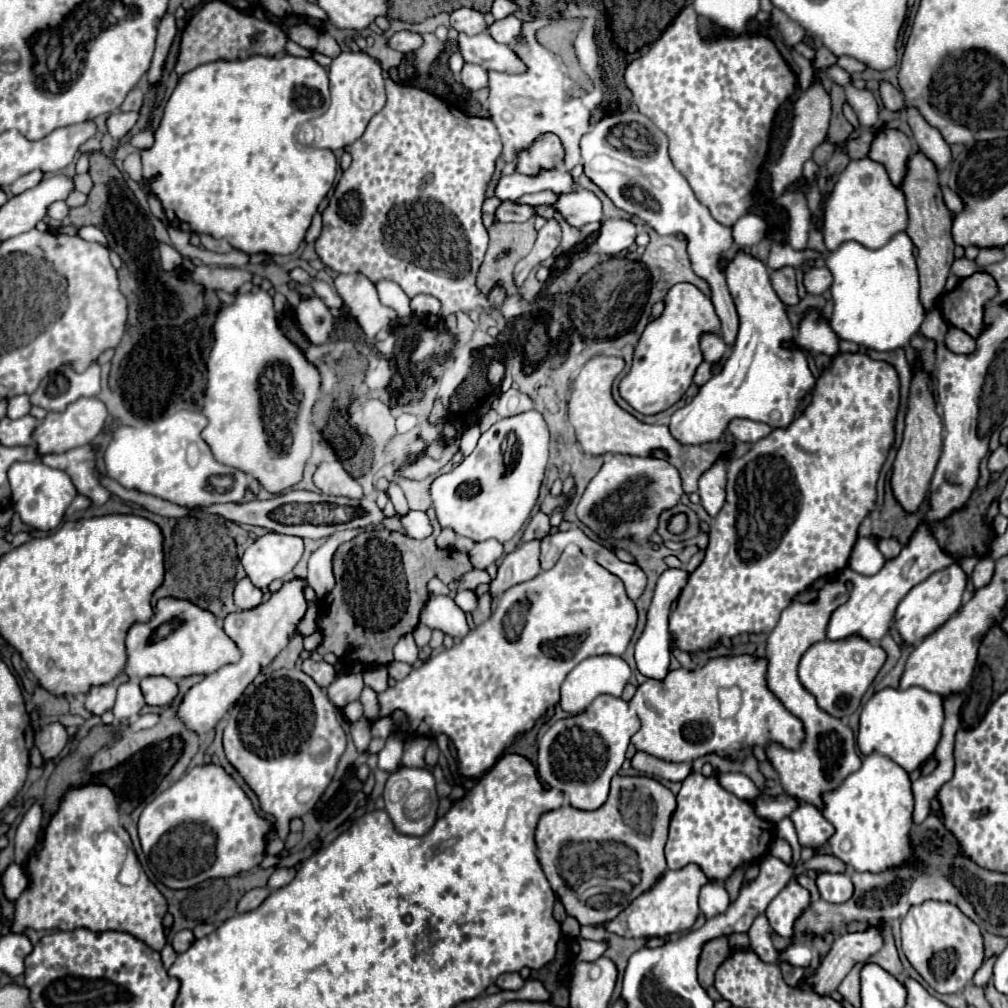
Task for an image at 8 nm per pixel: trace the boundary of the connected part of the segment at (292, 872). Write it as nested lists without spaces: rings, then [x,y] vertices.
[[[280,866],[280,868],[276,868],[274,874],[270,876],[268,888],[272,888],[272,890],[282,888],[282,886],[286,886],[294,876],[296,876],[296,868],[284,868],[284,866]]]

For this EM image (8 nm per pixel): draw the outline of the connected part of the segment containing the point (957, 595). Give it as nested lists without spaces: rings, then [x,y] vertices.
[[[952,564],[944,570],[934,572],[932,576],[928,576],[924,582],[916,584],[898,604],[896,612],[894,612],[894,624],[902,636],[904,646],[916,646],[920,644],[926,636],[930,636],[932,632],[936,632],[952,614],[958,612],[958,608],[962,606],[962,594],[966,590],[966,574],[958,564]]]

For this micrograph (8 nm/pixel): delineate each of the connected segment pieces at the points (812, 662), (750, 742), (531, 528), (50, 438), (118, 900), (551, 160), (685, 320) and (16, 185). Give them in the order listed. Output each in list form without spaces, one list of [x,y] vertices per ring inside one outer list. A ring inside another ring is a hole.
[[[852,636],[848,640],[838,640],[838,642],[822,640],[812,644],[804,652],[798,666],[798,678],[802,686],[816,696],[822,710],[826,710],[836,718],[844,718],[856,712],[864,692],[876,678],[884,660],[886,660],[886,652],[880,646],[872,646],[870,642],[858,636]]]
[[[756,656],[714,658],[700,670],[678,668],[662,682],[646,680],[638,686],[630,708],[636,710],[642,722],[642,728],[632,738],[636,750],[668,762],[692,762],[708,752],[740,760],[754,744],[766,746],[776,740],[786,748],[798,748],[804,736],[800,720],[766,686],[766,658]],[[732,686],[738,686],[742,692],[742,708],[732,718],[720,718],[718,690]]]
[[[536,512],[530,520],[530,524],[526,526],[526,532],[522,536],[522,542],[534,540],[534,538],[544,538],[546,534],[550,534],[550,522],[548,522],[548,514],[544,512]]]
[[[98,398],[76,400],[64,412],[50,412],[34,430],[34,442],[42,454],[48,454],[48,452],[60,454],[60,452],[66,452],[66,450],[72,450],[78,446],[86,446],[104,428],[106,418],[108,418],[108,410],[106,410],[104,402],[100,402]]]
[[[88,784],[82,788],[72,788],[62,798],[60,810],[46,824],[44,846],[38,856],[28,860],[28,876],[32,884],[22,892],[16,900],[16,920],[12,924],[12,932],[22,932],[24,928],[34,930],[118,930],[128,932],[134,938],[142,940],[154,950],[162,950],[166,944],[162,918],[166,914],[166,898],[158,892],[158,888],[148,880],[142,872],[140,880],[134,886],[124,886],[118,882],[118,874],[122,870],[126,854],[132,850],[132,842],[128,832],[118,822],[118,804],[116,796],[108,786]]]
[[[546,134],[532,144],[530,150],[522,152],[516,158],[518,172],[522,174],[536,174],[540,168],[554,168],[562,166],[562,144],[554,134]]]
[[[692,284],[672,286],[666,294],[664,314],[646,326],[636,344],[632,370],[620,382],[620,396],[642,414],[656,414],[670,408],[688,390],[694,370],[702,362],[702,352],[698,344],[700,334],[718,330],[720,320],[708,296],[704,296]]]
[[[40,170],[28,172],[28,174],[20,176],[18,180],[14,180],[14,182],[12,182],[12,186],[10,186],[10,190],[12,190],[12,194],[14,194],[14,196],[18,196],[18,194],[22,194],[22,192],[26,192],[26,190],[34,188],[34,186],[38,186],[42,178],[44,178],[44,174],[42,174]]]

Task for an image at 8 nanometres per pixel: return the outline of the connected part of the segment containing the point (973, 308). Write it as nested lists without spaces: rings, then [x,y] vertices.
[[[976,272],[970,278],[960,280],[956,290],[944,292],[938,298],[938,306],[948,324],[966,330],[972,338],[982,332],[984,304],[996,296],[998,288],[990,274]]]

